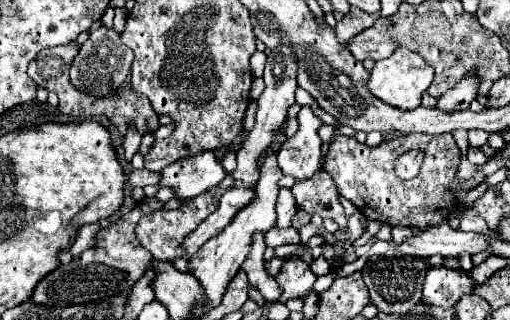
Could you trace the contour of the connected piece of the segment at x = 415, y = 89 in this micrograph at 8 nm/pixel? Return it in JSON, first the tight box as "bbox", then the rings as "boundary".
{"bbox":[369,48,433,110],"boundary":[[[399,48],[389,58],[375,62],[375,68],[369,78],[369,90],[373,96],[381,98],[383,102],[387,102],[395,108],[413,110],[421,104],[421,96],[425,94],[425,90],[429,88],[431,82],[433,82],[433,68],[429,64],[425,64],[425,60],[419,54],[415,54],[407,48]]]}

